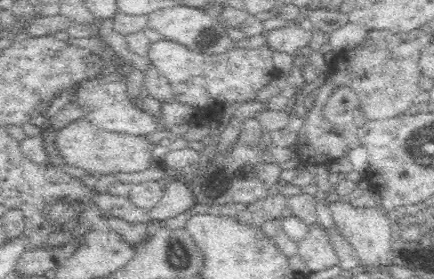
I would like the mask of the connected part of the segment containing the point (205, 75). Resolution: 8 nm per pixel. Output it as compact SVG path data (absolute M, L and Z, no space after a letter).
M159 40L149 50L149 60L153 66L159 68L159 72L165 72L165 77L171 82L175 100L183 102L187 106L195 106L195 109L206 108L208 103L214 103L217 110L221 110L223 104L229 102L255 101L257 92L273 78L271 72L275 72L273 63L277 61L273 57L273 50L263 45L258 48L231 48L231 52L217 53L217 56L207 54L195 54L189 52L185 46L171 42L171 40Z

